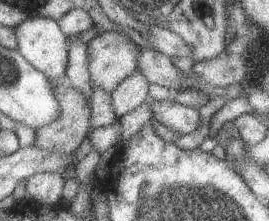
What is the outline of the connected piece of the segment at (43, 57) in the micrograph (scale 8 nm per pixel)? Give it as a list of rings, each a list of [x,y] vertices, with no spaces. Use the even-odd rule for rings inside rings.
[[[37,16],[16,27],[21,54],[54,84],[66,81],[70,37],[57,20]]]

